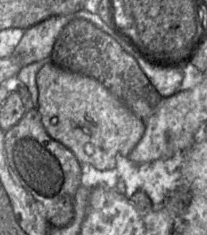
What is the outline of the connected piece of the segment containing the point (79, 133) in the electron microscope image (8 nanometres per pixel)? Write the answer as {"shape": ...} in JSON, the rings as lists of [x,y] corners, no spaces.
{"shape":[[[47,62],[36,77],[38,111],[48,135],[70,149],[80,164],[112,171],[117,157],[128,157],[145,132],[145,123],[96,79]]]}

